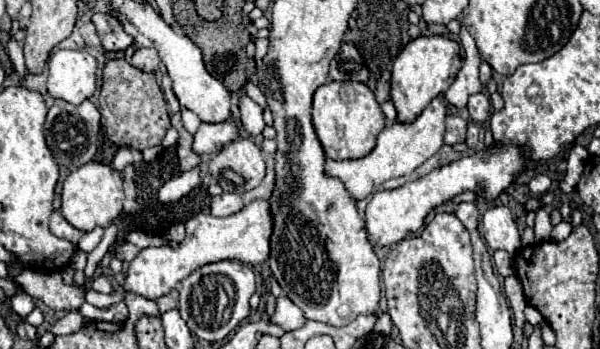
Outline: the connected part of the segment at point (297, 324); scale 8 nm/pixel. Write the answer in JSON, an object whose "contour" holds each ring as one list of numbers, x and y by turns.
{"contour":[[286,296,276,298,276,310,270,316,270,322,282,326,288,332,288,330,302,328,306,321,306,316,302,314,302,310,294,302,290,302,290,298,286,298]]}

